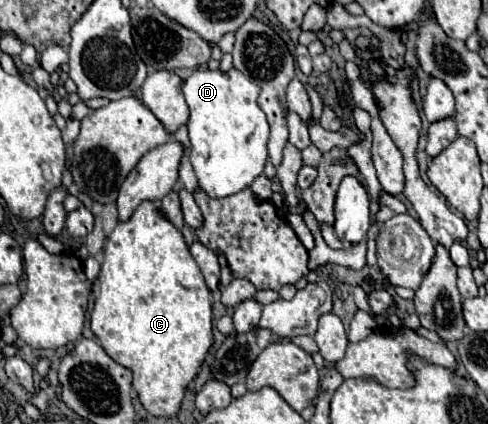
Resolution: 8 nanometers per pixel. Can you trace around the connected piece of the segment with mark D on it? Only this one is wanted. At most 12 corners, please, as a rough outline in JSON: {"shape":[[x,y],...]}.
{"shape":[[237,69],[185,79],[189,161],[215,199],[263,173],[269,125]]}

